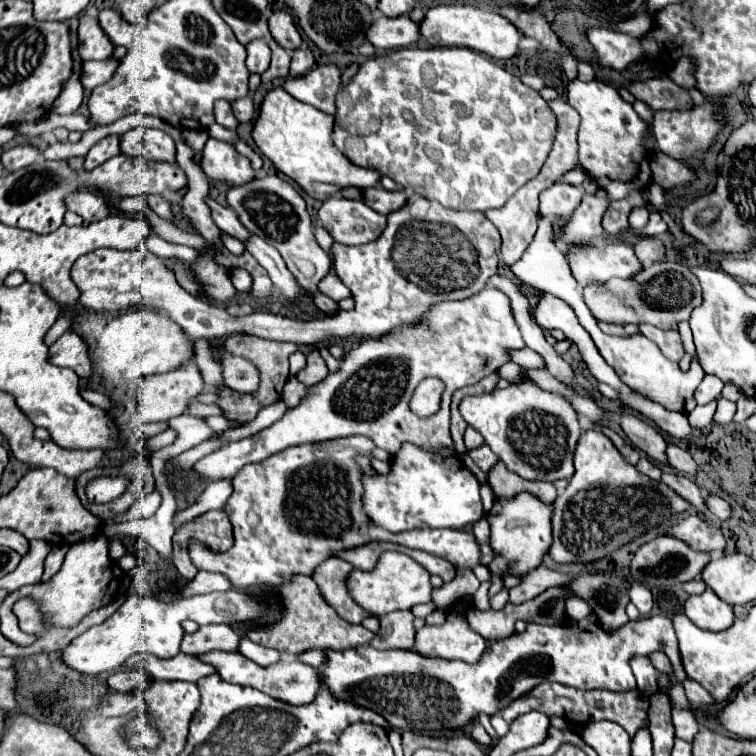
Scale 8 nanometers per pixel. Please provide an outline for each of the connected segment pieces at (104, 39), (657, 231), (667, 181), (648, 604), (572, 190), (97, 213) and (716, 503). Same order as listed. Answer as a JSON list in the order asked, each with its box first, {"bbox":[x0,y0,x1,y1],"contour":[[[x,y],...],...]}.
[{"bbox":[78,15,114,61],"contour":[[[90,15],[80,17],[78,39],[80,39],[78,53],[84,61],[88,61],[88,59],[108,59],[114,51],[114,45],[110,43],[108,35],[98,25],[96,17],[90,17]]]},{"bbox":[628,211,668,237],"contour":[[[652,211],[650,217],[648,217],[646,227],[642,227],[642,229],[632,229],[632,227],[630,227],[628,231],[632,231],[636,237],[656,237],[656,235],[664,235],[664,233],[668,231],[668,225],[662,221],[660,213]]]},{"bbox":[648,149,694,189],"contour":[[[658,149],[648,153],[648,161],[652,167],[652,179],[662,185],[664,189],[676,187],[676,185],[688,185],[694,179],[694,171],[676,163],[674,159],[666,157]]]},{"bbox":[630,583,654,617],"contour":[[[634,583],[630,587],[630,601],[638,607],[638,611],[640,611],[642,617],[646,617],[652,611],[652,605],[654,605],[652,593],[642,583]]]},{"bbox":[540,183,582,219],"contour":[[[554,183],[540,193],[540,215],[550,219],[568,219],[568,215],[572,215],[572,209],[580,205],[582,197],[582,187],[570,183]]]},{"bbox":[66,193,110,223],"contour":[[[72,193],[66,197],[68,211],[78,213],[86,223],[100,221],[110,215],[108,203],[96,193]]]},{"bbox":[706,495,732,521],"contour":[[[708,495],[706,505],[708,505],[708,509],[712,511],[712,515],[716,515],[720,521],[726,521],[726,519],[732,517],[732,509],[730,509],[730,505],[728,505],[724,499],[716,497],[716,495]]]}]

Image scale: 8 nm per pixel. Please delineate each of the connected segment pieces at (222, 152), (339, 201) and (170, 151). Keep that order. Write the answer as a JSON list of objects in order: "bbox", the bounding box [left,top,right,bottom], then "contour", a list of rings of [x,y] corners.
[{"bbox":[202,139,256,185],"contour":[[[208,139],[204,145],[202,155],[202,171],[208,179],[218,179],[228,185],[248,183],[248,179],[254,179],[256,173],[250,167],[250,161],[242,157],[232,143]]]},{"bbox":[318,197,386,245],"contour":[[[330,197],[318,209],[320,225],[344,245],[364,245],[382,235],[386,215],[376,213],[364,201]]]},{"bbox":[120,127,176,163],"contour":[[[136,127],[120,137],[120,151],[128,157],[144,157],[148,161],[176,163],[174,139],[160,131],[148,127]]]}]

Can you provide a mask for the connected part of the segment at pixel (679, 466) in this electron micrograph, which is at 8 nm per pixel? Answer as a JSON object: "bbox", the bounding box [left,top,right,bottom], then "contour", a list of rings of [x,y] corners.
{"bbox":[668,445,698,477],"contour":[[[668,445],[668,459],[670,459],[670,465],[678,471],[678,473],[684,473],[686,477],[692,477],[692,475],[698,475],[698,467],[694,463],[694,459],[690,457],[688,451],[676,447],[676,445]]]}

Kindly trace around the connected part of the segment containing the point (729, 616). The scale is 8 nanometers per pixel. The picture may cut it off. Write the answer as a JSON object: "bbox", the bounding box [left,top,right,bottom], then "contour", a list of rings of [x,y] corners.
{"bbox":[684,589,734,631],"contour":[[[710,589],[700,595],[690,595],[684,605],[684,613],[694,625],[706,631],[724,631],[734,623],[732,607],[718,599]]]}

